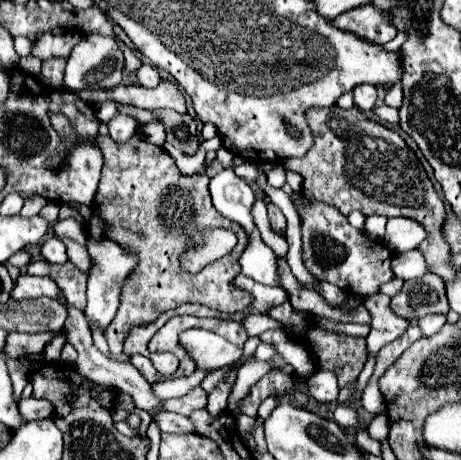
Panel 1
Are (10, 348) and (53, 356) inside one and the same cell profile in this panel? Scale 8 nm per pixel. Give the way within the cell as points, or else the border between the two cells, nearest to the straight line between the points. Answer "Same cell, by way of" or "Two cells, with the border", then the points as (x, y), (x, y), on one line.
Two cells, with the border (43, 355), (45, 347), (55, 335)

